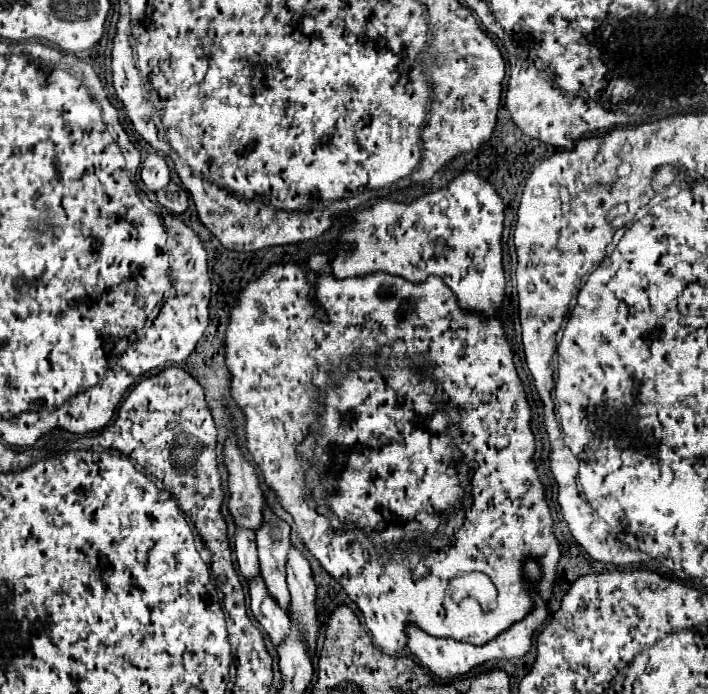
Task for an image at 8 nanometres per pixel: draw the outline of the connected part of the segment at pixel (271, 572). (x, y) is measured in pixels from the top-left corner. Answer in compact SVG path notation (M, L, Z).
M264 506L264 524L256 532L258 554L260 554L260 572L268 594L278 602L282 610L288 608L290 596L286 586L286 562L290 550L290 526L274 516L268 506Z

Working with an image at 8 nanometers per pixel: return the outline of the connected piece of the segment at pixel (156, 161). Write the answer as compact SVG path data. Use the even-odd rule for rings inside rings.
M150 154L144 160L144 164L142 164L140 178L146 184L146 188L152 190L152 192L158 192L164 186L168 186L168 182L170 182L170 170L168 170L166 160L162 156L158 156L158 154Z

